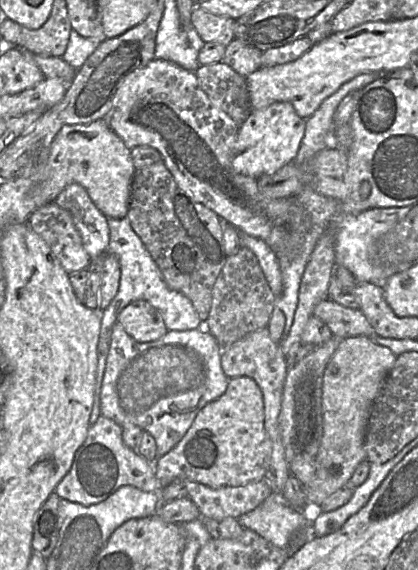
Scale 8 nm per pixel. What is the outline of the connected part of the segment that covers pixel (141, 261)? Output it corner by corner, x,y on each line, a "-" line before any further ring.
126,216
121,219
107,218
107,222
110,231
108,253
117,257
120,264
121,275
118,292
109,306
102,312
101,316
100,334
97,346
98,365
95,396
100,396
113,326
117,322
120,312
132,301
145,300
159,310
168,331
200,330
200,326
202,325
202,321
198,317
190,299
167,286
157,264
152,259
141,239
132,229
128,217

